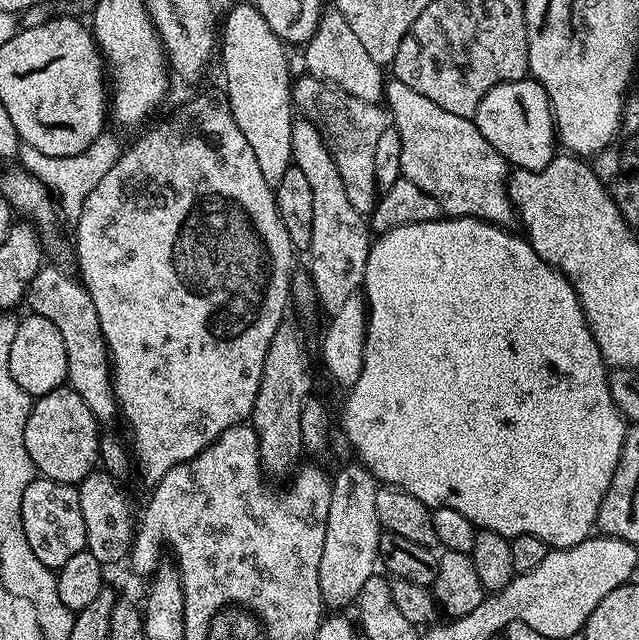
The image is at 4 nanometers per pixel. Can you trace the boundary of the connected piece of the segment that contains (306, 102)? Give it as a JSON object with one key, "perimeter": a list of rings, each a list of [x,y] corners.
{"perimeter":[[[296,77],[291,88],[294,109],[316,123],[322,130],[323,139],[331,150],[337,170],[341,172],[345,192],[349,195],[349,204],[353,204],[353,208],[357,208],[359,214],[369,216],[374,212],[377,201],[373,168],[377,139],[381,137],[383,129],[388,126],[388,119],[382,109],[378,110],[380,107],[376,103],[366,102],[357,96],[349,96],[349,92],[340,90],[330,82],[322,82],[320,78],[302,77]]]}

